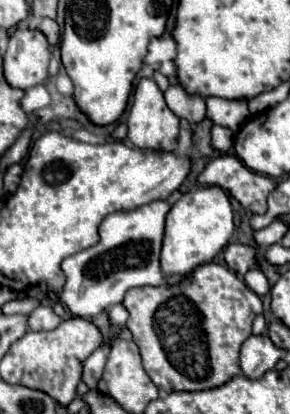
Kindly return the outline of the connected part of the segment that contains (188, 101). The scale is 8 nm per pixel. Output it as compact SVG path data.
M170 85L164 93L166 105L172 109L172 113L180 119L186 119L188 123L200 123L206 117L206 103L202 97L188 95L180 85Z

